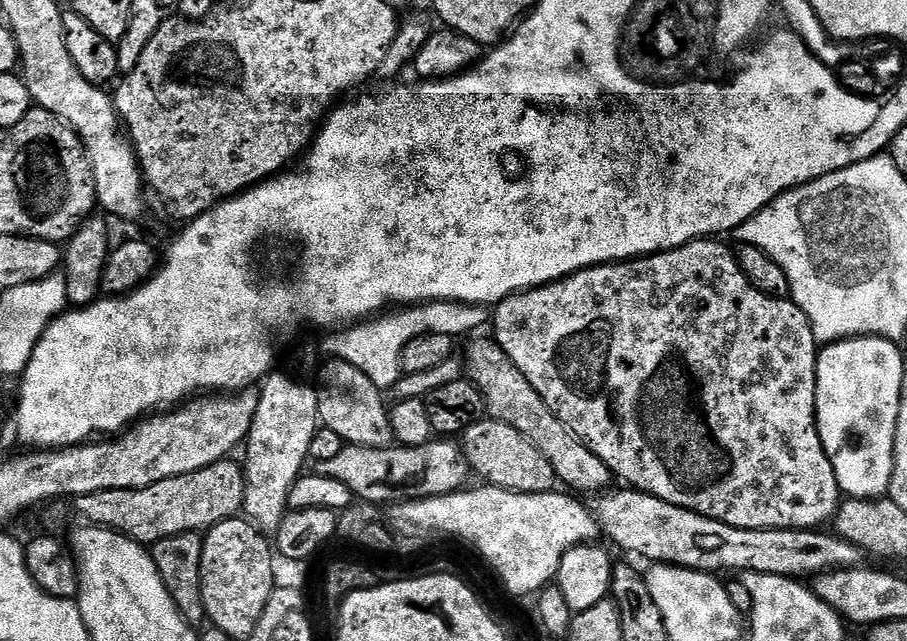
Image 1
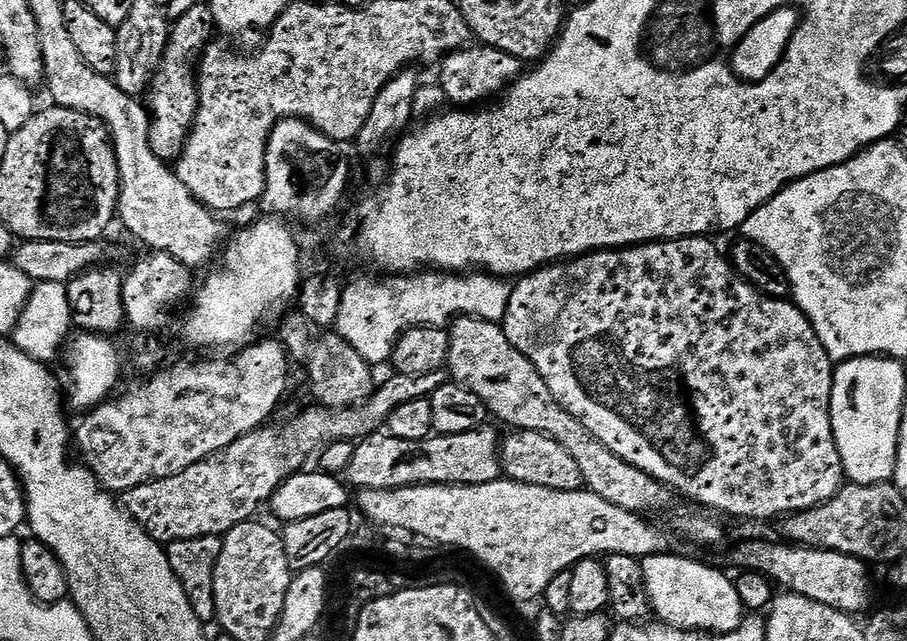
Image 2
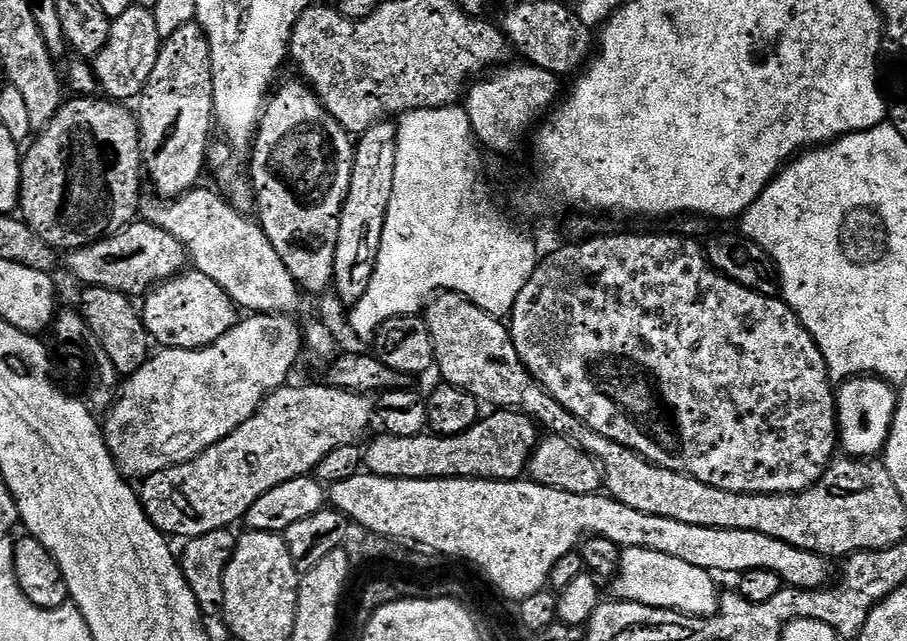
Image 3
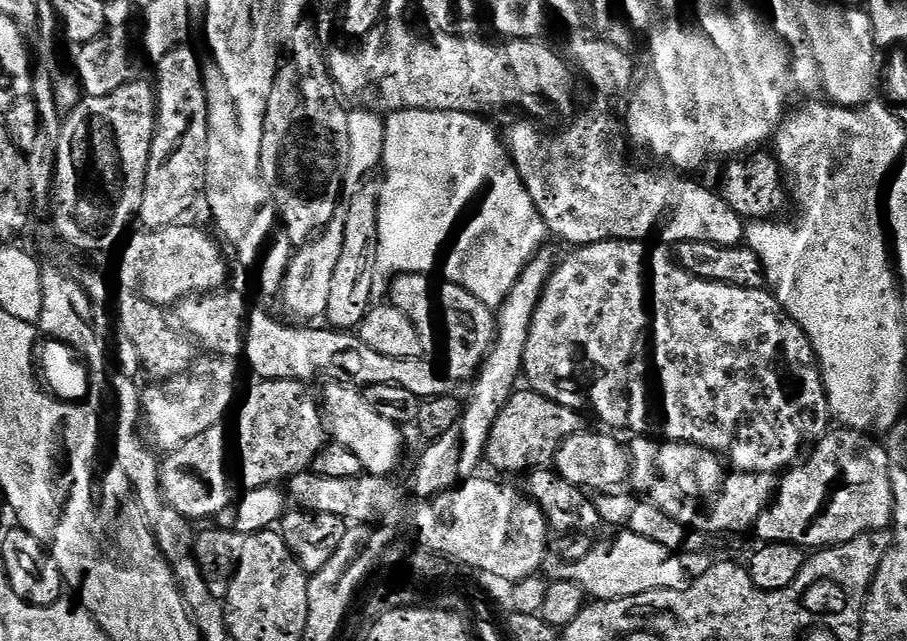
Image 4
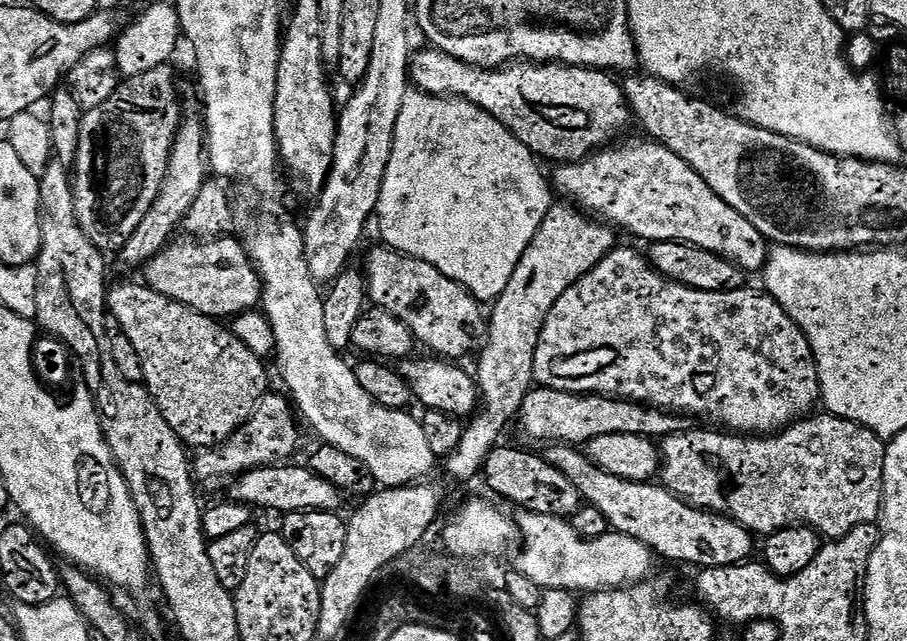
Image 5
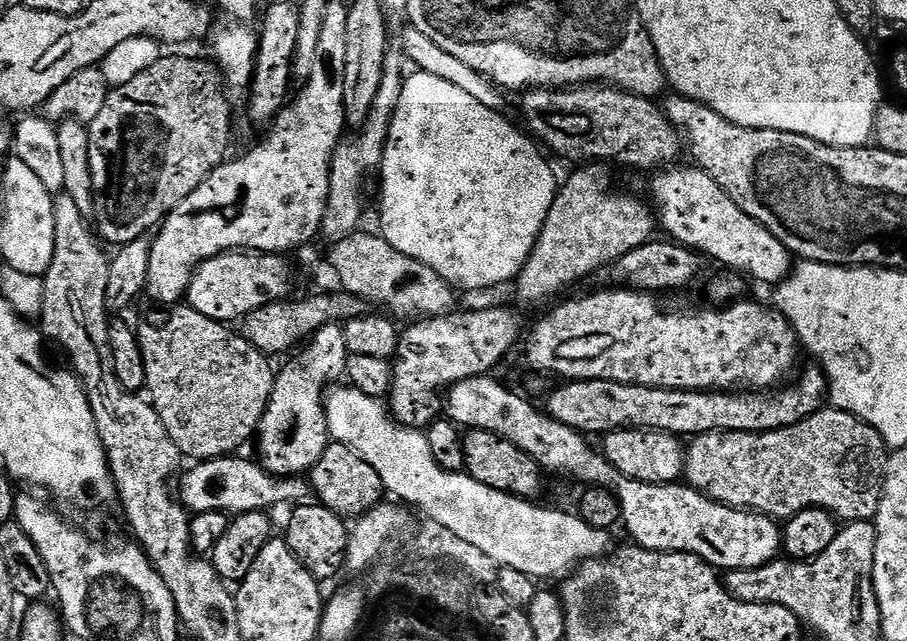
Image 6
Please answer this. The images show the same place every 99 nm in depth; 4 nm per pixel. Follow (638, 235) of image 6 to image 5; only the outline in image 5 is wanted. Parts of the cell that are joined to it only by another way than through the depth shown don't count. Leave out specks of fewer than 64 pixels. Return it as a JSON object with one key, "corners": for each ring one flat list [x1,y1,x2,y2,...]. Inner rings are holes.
{"corners":[[571,202,553,203,542,226,538,226,538,234,534,234,530,246,526,246,526,254,522,254,518,266,514,266,514,274,510,274,506,290,502,290,502,294,491,305,492,312,490,308,490,315,486,320,486,343,479,349,480,361,474,367,482,410,471,417,462,434,462,442,458,442,458,450,446,457,448,472,454,479,472,480,485,471,485,464,493,455,493,449,501,443,500,435,503,434,504,427,510,420,515,421,519,417,522,402,534,387,534,354,538,350,540,328,546,322,554,302,558,302,558,298,562,298,562,294,566,294,566,290,570,290,570,286,574,286,578,278,590,274,590,270,594,270,594,266,598,266,598,262,602,262,602,258,606,258,606,254,617,247,615,234,617,235,607,223,593,218,577,205]]}

